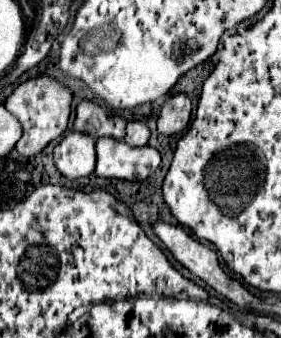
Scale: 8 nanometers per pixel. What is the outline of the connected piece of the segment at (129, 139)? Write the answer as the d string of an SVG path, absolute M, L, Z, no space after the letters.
M133 121L133 123L127 123L127 135L125 135L125 143L131 145L131 147L145 147L147 141L149 141L149 129L147 125L139 123L139 121Z

